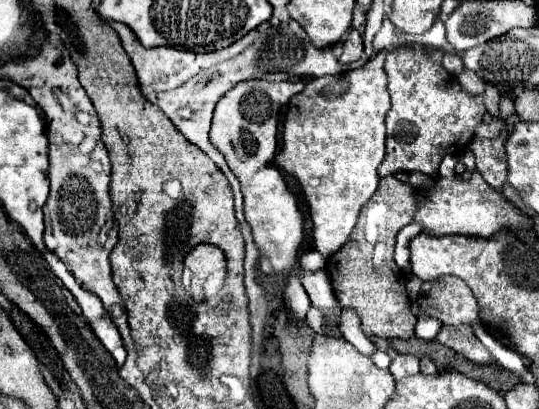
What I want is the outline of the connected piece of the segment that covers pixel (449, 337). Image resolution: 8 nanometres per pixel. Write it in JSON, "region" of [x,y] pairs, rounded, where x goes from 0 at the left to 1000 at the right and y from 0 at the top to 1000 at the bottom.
{"region":[[[850,795],[850,800],[820,800],[820,809],[809,824],[813,839],[842,853],[846,863],[861,868],[868,883],[887,892],[909,892],[917,888],[913,868],[898,853],[898,844],[887,834],[872,795]]]}

